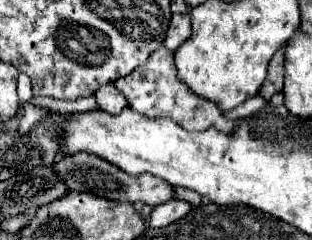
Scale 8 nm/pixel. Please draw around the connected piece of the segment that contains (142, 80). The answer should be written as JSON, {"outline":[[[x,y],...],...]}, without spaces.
{"outline":[[[165,46],[157,48],[143,66],[139,66],[137,70],[133,70],[133,74],[127,74],[123,78],[117,78],[111,82],[129,102],[129,108],[133,108],[135,112],[147,116],[147,118],[161,118],[167,116],[171,120],[175,120],[177,124],[181,124],[185,130],[205,130],[215,126],[217,130],[225,132],[225,134],[235,134],[237,126],[243,120],[227,120],[225,114],[217,108],[215,102],[197,96],[195,92],[189,90],[189,86],[185,86],[185,82],[181,82],[177,78],[177,68],[175,68],[175,58],[173,52],[167,50]]]}

